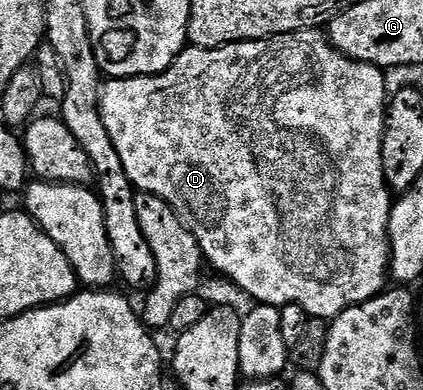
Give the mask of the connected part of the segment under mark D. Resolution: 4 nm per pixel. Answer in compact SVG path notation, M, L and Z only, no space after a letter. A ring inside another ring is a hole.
M313 29L311 31L295 31L285 35L275 35L269 39L251 39L245 43L228 43L225 47L194 47L185 46L175 61L170 64L162 73L157 75L139 75L129 79L113 79L111 77L103 80L100 89L100 116L106 125L106 133L110 133L110 141L114 141L114 149L118 149L118 157L122 157L122 169L126 169L126 177L130 177L133 187L137 192L145 191L154 197L162 197L166 205L178 213L178 217L194 233L194 237L200 246L200 253L209 264L213 263L230 282L236 287L241 287L250 298L256 299L257 304L266 307L284 307L287 303L300 305L308 317L325 319L331 321L359 303L365 303L381 294L389 282L390 272L388 270L388 226L390 225L390 213L394 202L393 192L388 190L388 182L384 176L382 165L382 137L384 136L384 117L386 108L390 102L390 90L388 83L384 80L385 72L381 68L369 63L359 63L350 57L346 57L338 49L334 49L328 42L328 36L323 30Z

